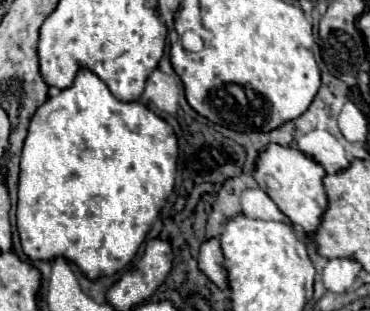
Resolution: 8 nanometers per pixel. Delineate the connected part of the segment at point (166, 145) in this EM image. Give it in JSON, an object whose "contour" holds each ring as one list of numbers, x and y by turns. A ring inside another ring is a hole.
{"contour":[[81,68,73,80,73,86,61,90,53,98,47,98,47,102,41,104,31,118,29,134,25,138,25,146,23,146,23,154,21,154,19,202,17,202,17,230,19,230,23,252,31,260,53,260,57,256,73,260,79,266,79,270,83,274,87,274,87,278,91,278,91,280,99,278,101,274,119,272,135,258,135,254,137,254,139,246,143,244,149,228,153,226,159,210,163,208,165,198,171,194,173,182,175,182,175,170,177,170,177,138,173,134,173,128,163,118,159,118,155,112,151,112,145,104,141,104,139,100,121,102,119,98,115,98,111,94,107,84,97,74,93,74,87,68]]}

